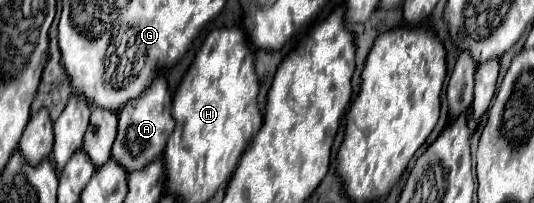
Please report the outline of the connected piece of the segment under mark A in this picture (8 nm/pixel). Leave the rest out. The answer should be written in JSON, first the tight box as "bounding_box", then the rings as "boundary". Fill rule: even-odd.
{"bounding_box":[111,77,175,173],"boundary":[[[165,77],[155,79],[155,83],[151,83],[151,87],[147,87],[147,91],[143,91],[139,99],[133,99],[117,115],[119,115],[119,131],[111,149],[113,159],[121,163],[121,167],[127,173],[143,169],[147,163],[159,159],[175,127],[175,119],[171,115],[171,91],[167,87]]]}

